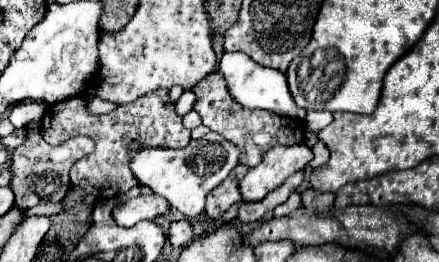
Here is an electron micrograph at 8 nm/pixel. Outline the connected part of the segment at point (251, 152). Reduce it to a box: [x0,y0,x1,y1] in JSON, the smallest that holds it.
[193,72,305,166]

